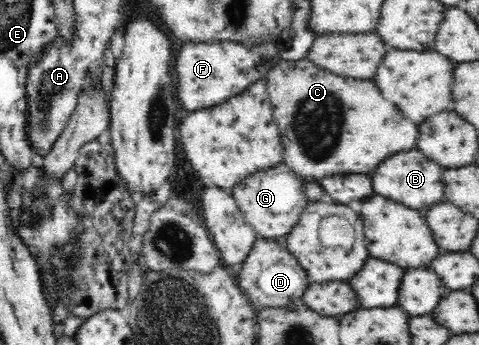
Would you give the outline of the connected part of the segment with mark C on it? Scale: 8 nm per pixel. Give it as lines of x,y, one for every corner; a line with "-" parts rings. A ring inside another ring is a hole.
306,56
298,61
281,59
278,65
268,71
265,89
267,96
270,96
275,123
282,135
284,162
305,180
322,179
344,172
372,172
396,152
416,148
420,134
418,124
408,120
396,104
386,100
374,80
356,80
351,76
340,75
318,67

